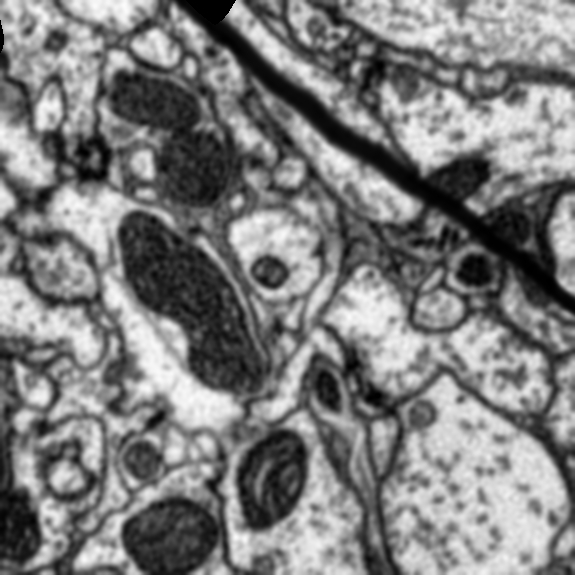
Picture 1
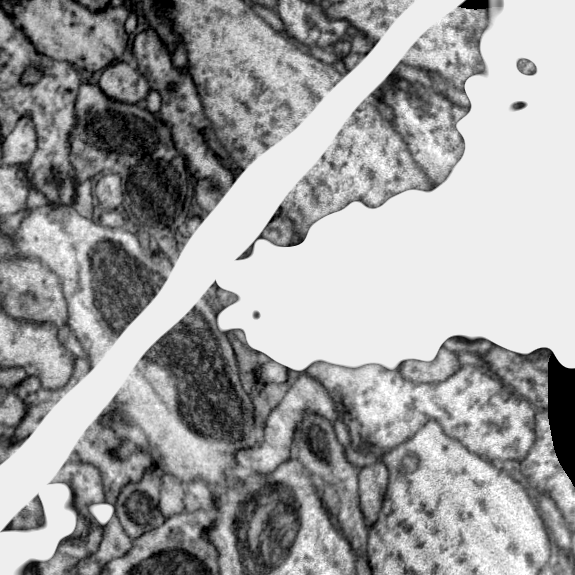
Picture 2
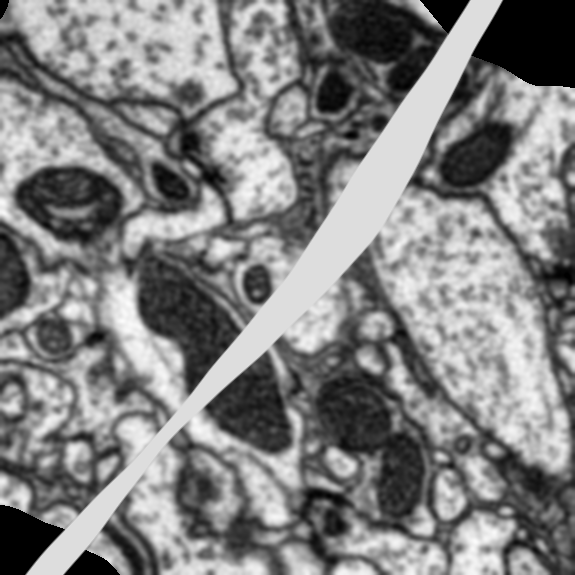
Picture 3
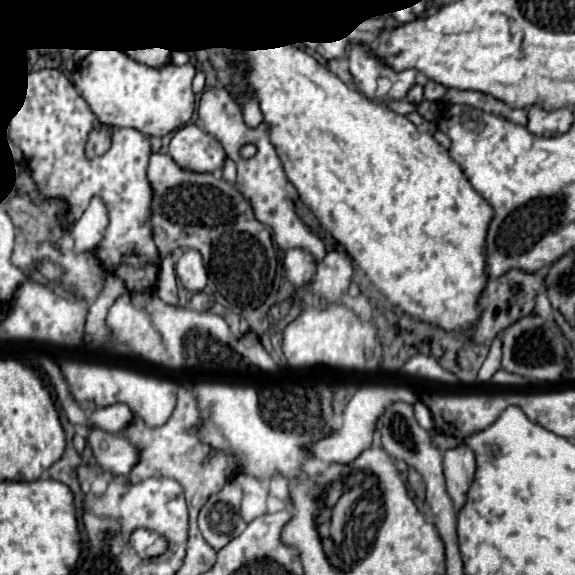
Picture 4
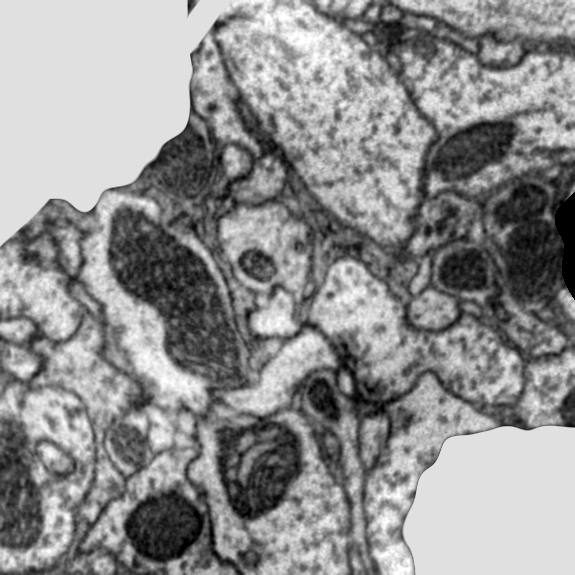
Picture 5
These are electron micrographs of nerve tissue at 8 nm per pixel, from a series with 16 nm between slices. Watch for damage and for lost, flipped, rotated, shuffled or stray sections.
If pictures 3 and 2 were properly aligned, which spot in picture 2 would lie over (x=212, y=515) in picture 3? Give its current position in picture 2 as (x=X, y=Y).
(x=9, y=279)

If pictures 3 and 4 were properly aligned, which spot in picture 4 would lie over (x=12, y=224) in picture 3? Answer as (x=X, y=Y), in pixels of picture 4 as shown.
(x=312, y=574)

